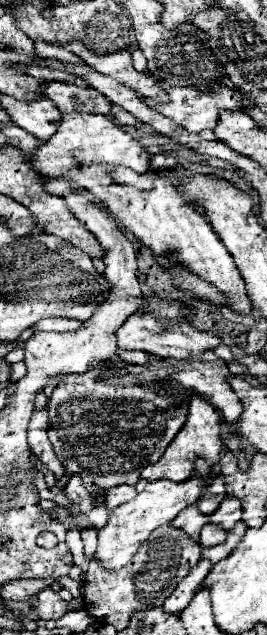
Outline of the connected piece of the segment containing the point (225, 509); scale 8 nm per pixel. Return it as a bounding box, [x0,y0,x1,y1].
[210,496,242,532]

